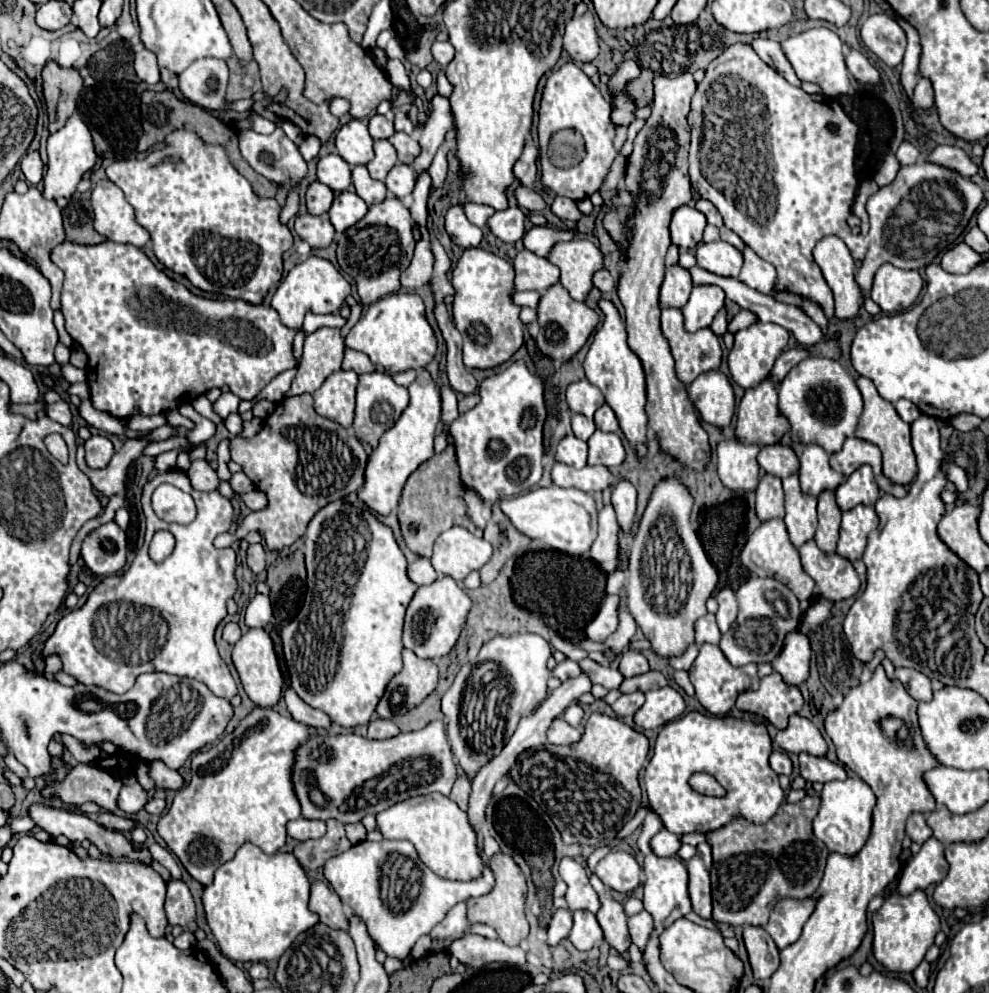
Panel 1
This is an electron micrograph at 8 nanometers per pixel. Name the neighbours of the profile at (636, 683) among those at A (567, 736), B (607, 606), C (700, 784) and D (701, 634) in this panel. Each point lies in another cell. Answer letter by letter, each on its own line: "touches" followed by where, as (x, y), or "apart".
A: apart
B: apart
C: apart
D: apart

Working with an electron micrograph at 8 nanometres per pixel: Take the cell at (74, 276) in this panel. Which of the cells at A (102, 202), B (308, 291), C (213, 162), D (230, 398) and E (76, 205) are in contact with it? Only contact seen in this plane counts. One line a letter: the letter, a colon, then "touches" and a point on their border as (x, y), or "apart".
A: touches (123, 243)
B: touches (280, 319)
C: touches (245, 300)
D: touches (235, 394)
E: touches (85, 244)

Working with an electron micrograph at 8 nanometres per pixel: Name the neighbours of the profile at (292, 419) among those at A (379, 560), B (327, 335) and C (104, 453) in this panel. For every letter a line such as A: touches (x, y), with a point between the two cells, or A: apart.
A: touches (317, 512)
B: touches (298, 394)
C: apart

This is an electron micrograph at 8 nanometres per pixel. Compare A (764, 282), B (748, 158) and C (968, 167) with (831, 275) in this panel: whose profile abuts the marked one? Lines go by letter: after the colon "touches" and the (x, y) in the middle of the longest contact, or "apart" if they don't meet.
A: apart
B: touches (820, 268)
C: apart

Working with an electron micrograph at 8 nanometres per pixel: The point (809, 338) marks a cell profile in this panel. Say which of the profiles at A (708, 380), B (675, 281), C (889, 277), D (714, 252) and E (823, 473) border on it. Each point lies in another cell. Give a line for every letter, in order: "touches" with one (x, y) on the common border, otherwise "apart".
A: apart
B: touches (690, 278)
C: apart
D: touches (714, 272)
E: apart

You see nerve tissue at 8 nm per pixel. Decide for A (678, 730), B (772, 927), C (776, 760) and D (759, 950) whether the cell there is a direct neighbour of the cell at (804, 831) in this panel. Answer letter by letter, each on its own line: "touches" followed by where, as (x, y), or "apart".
A: touches (747, 820)
B: touches (780, 901)
C: apart
D: touches (755, 925)

